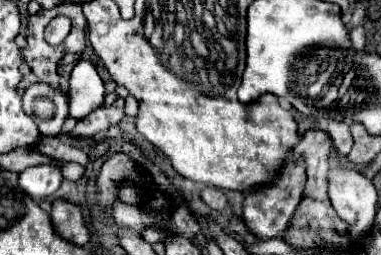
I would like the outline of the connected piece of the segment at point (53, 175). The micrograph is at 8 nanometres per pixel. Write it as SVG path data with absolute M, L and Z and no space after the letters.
M43 164L43 166L33 166L27 168L19 174L19 186L33 198L47 198L53 192L57 192L61 184L61 170L53 164Z

